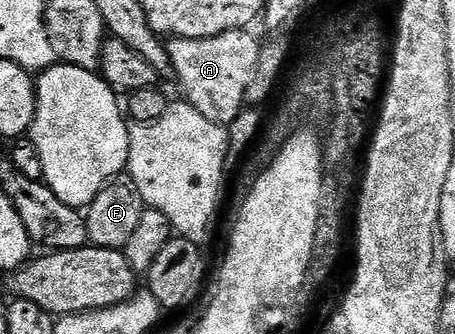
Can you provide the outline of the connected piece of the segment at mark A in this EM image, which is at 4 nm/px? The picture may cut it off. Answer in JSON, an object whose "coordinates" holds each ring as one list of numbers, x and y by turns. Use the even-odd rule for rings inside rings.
{"coordinates":[[248,30,228,31,215,37,202,39,168,40,169,56,174,72,181,71,181,87,185,90,184,98,207,121,228,125,246,106,245,94,251,91,251,79,256,71,256,61,262,44]]}

